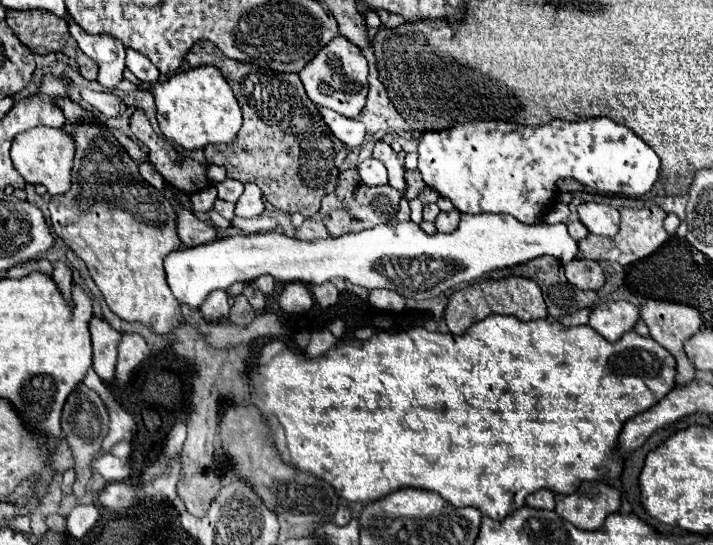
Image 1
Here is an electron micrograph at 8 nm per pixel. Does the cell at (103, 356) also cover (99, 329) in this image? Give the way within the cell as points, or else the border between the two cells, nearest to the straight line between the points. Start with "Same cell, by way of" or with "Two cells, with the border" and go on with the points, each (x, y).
Same cell, by way of (100, 357)

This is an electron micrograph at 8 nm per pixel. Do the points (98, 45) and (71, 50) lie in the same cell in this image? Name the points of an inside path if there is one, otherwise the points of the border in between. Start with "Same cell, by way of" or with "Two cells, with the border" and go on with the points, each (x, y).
Two cells, with the border (68, 20), (68, 30), (72, 38), (78, 43), (80, 50), (86, 56), (89, 56), (89, 59), (98, 64), (97, 80)

